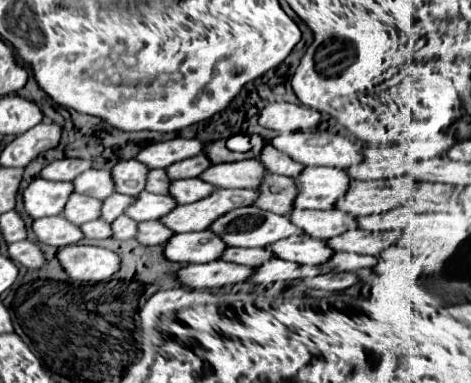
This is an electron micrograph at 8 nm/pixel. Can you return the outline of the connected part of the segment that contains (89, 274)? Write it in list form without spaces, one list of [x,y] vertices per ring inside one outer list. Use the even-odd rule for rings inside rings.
[[[69,245],[57,251],[57,259],[71,279],[85,283],[109,281],[121,267],[121,257],[105,247]]]

